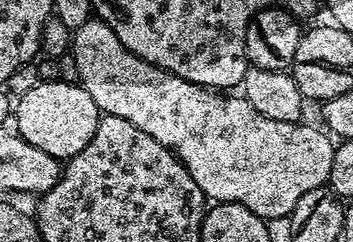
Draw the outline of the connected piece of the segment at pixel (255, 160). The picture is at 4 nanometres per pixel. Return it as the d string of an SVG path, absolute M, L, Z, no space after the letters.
M90 19L86 23L82 23L82 27L78 27L71 34L71 37L72 45L70 45L70 52L74 55L74 63L78 63L79 84L83 85L86 91L90 91L90 99L94 99L94 103L98 103L101 114L109 117L117 117L118 119L126 119L126 123L134 123L134 127L146 131L146 135L150 135L150 139L158 139L158 143L162 143L166 148L172 150L180 158L180 162L188 168L190 175L194 179L194 183L198 183L198 187L204 192L204 196L209 202L223 203L226 201L236 201L242 207L254 211L254 215L263 217L268 222L272 219L289 216L294 211L298 199L302 199L302 195L306 195L306 191L314 191L321 188L327 182L335 148L333 138L323 128L317 127L315 129L312 125L304 125L305 123L294 121L266 119L266 115L261 115L260 112L254 111L254 107L250 107L250 103L242 95L225 96L223 92L214 89L205 89L203 85L190 83L178 75L174 75L170 71L158 67L154 63L146 63L146 59L134 55L134 51L126 48L122 43L122 39L118 39L118 35L114 35L114 31L110 31L110 27L106 27L106 23L99 19Z

